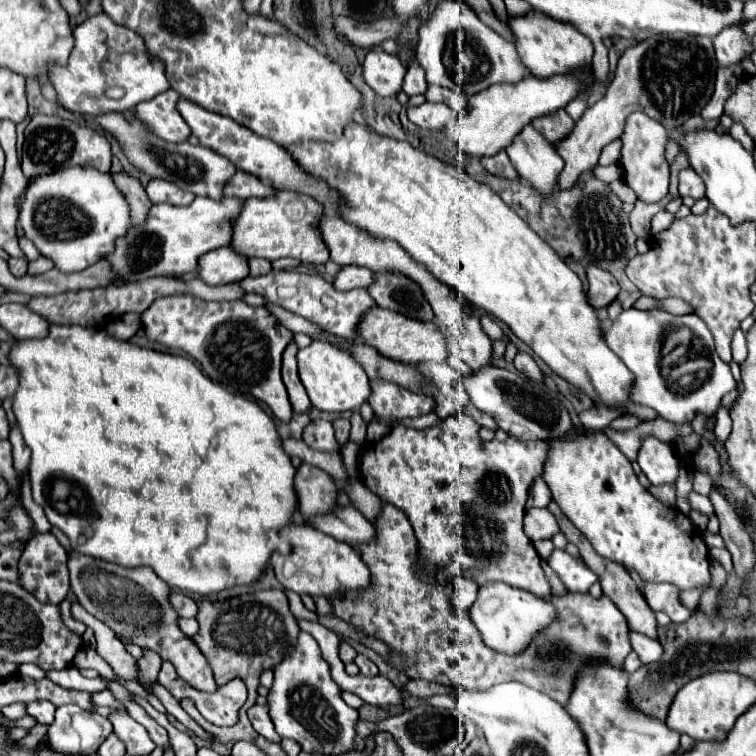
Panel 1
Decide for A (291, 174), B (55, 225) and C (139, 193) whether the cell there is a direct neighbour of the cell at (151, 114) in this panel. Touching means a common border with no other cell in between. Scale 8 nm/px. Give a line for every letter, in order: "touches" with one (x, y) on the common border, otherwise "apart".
A: touches (181, 115)
B: apart
C: apart

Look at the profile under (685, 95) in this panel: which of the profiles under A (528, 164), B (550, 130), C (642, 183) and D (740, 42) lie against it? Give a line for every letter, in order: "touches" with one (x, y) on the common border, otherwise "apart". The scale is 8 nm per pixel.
A: touches (563, 166)
B: touches (567, 135)
C: touches (645, 115)
D: touches (714, 53)

